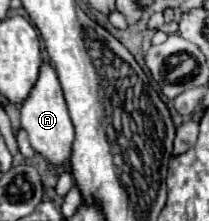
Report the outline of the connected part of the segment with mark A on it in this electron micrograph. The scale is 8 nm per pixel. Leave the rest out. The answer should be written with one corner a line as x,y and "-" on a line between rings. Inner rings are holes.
42,64
36,86
32,88
30,96
22,102
20,122
22,122
22,128
28,132
34,152
44,156
52,166
62,166
70,160
72,142
74,142
74,126
72,126
72,120
62,96
58,76
50,64

